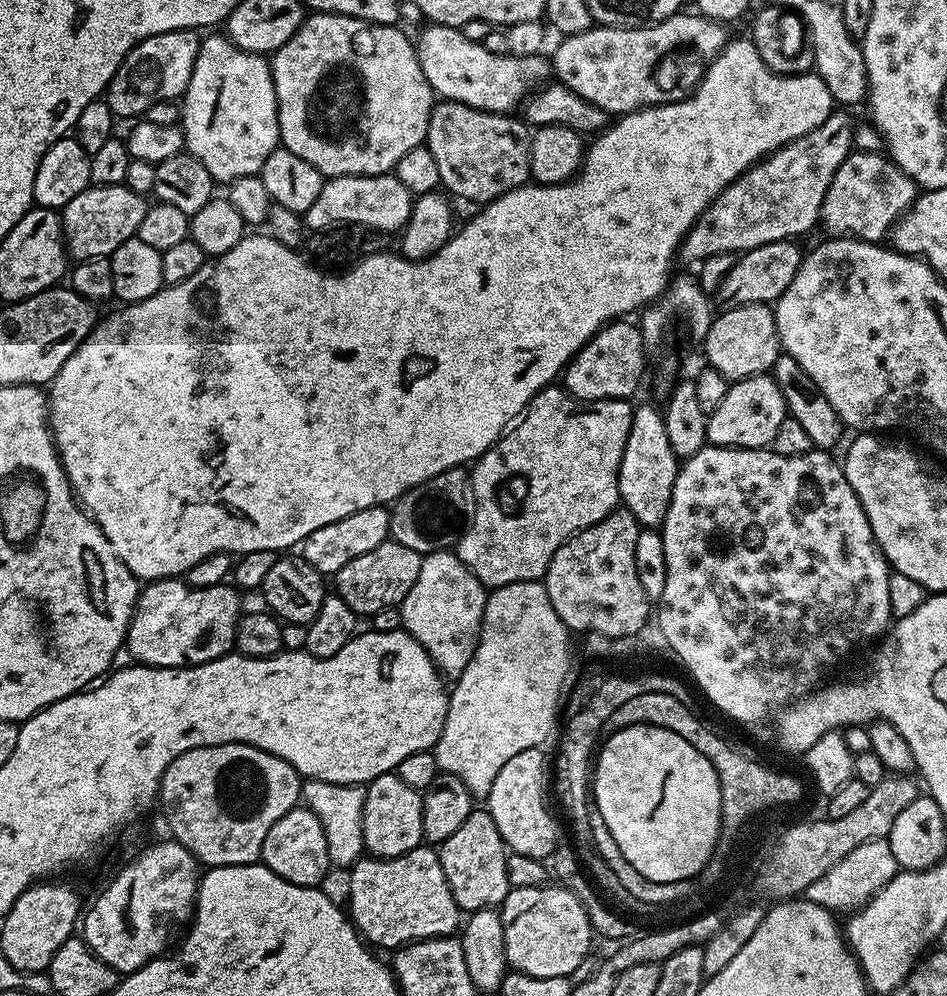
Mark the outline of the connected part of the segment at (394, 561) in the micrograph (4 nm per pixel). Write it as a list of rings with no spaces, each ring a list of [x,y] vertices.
[[[391,538],[384,540],[382,546],[374,546],[374,550],[358,554],[334,574],[335,595],[340,596],[360,618],[370,618],[378,614],[378,610],[395,608],[406,594],[410,594],[410,586],[414,586],[418,578],[421,559],[421,553],[410,550],[410,546],[402,546]]]

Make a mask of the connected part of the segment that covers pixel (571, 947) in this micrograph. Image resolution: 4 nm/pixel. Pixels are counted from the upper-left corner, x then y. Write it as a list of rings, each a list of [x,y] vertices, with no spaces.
[[[563,886],[512,888],[502,905],[509,969],[534,978],[571,977],[592,948],[592,923],[582,902]]]

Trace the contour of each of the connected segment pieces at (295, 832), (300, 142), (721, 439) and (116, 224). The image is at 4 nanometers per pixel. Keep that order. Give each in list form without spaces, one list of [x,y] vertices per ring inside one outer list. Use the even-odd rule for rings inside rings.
[[[297,806],[291,808],[274,826],[270,826],[270,834],[266,834],[266,842],[262,842],[260,860],[274,874],[278,874],[286,882],[315,888],[320,879],[330,871],[326,834],[322,834],[322,822],[309,808]]]
[[[316,12],[309,15],[304,25],[285,42],[280,49],[271,53],[272,81],[278,102],[278,126],[280,142],[289,148],[298,158],[306,158],[310,166],[314,166],[325,176],[382,176],[391,173],[396,167],[398,158],[406,154],[406,150],[414,150],[425,143],[428,135],[428,123],[434,103],[434,93],[430,82],[426,82],[426,74],[422,74],[422,66],[416,57],[416,45],[400,26],[390,24],[370,24],[367,20],[359,20],[353,16],[339,16],[337,12]]]
[[[771,375],[748,376],[745,380],[729,383],[726,398],[718,402],[718,410],[708,416],[708,444],[718,448],[768,448],[772,439],[788,416],[788,407],[784,404],[782,390]]]
[[[124,183],[97,184],[82,190],[82,194],[78,194],[78,198],[70,198],[62,210],[67,251],[77,261],[99,256],[111,257],[112,252],[122,246],[122,242],[135,237],[142,214],[146,214],[148,206],[149,201],[145,197],[134,194],[134,190],[127,188]]]

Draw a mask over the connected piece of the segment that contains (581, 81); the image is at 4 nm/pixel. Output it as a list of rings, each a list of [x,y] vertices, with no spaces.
[[[681,10],[657,24],[644,24],[641,28],[593,26],[582,34],[563,37],[556,53],[550,56],[550,68],[559,83],[609,114],[654,108],[657,104],[676,104],[687,100],[699,88],[708,65],[730,42],[728,28],[727,23],[699,14],[691,16],[687,10]]]

